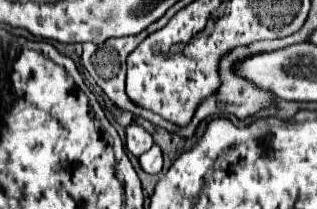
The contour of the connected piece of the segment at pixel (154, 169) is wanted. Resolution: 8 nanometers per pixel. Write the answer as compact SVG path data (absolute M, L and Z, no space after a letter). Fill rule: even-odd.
M155 144L147 154L143 154L143 156L139 158L139 164L141 164L141 168L143 168L147 174L159 174L161 168L163 168L161 148Z

